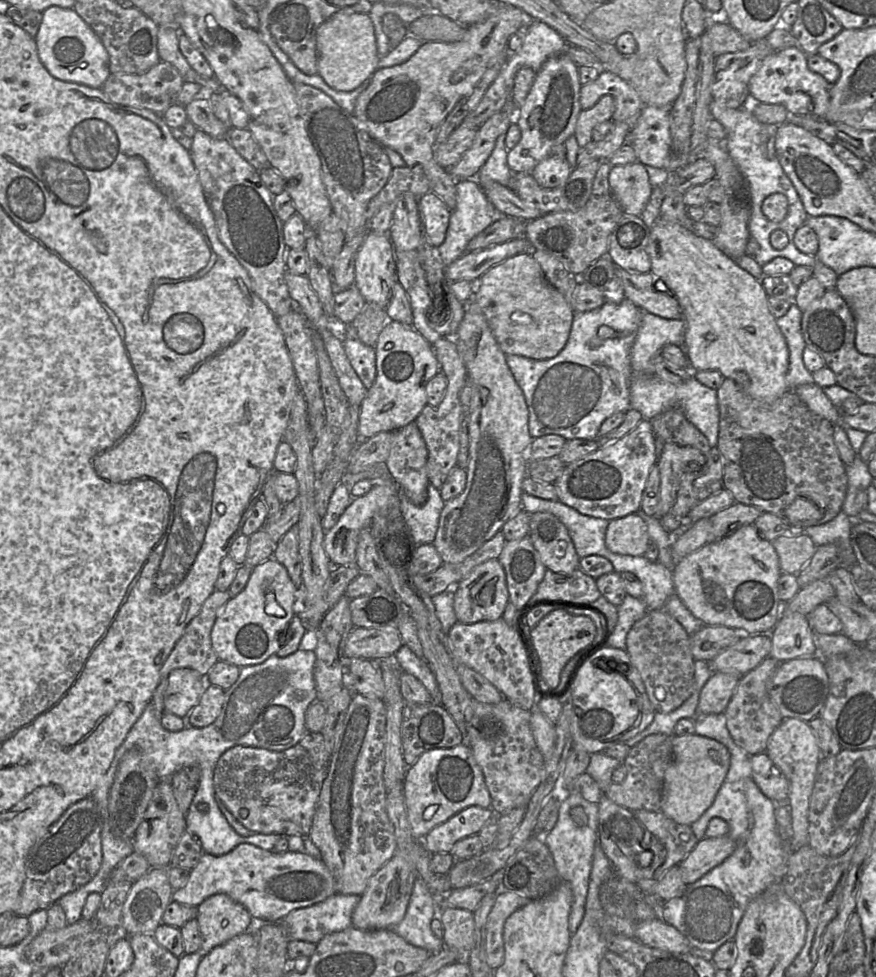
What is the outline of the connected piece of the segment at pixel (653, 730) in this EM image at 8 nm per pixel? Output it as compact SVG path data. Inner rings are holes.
M696 660L694 662L694 667L695 683L690 697L680 707L672 712L656 712L653 721L646 729L625 742L620 743L624 743L627 746L632 747L651 734L661 733L667 736L673 736L675 735L676 723L680 719L692 718L694 719L695 734L705 736L722 743L726 746L730 753L729 770L719 791L716 794L712 805L697 821L691 825L691 828L697 839L700 840L706 837L706 829L710 819L713 817L720 817L728 823L728 835L736 842L736 849L721 864L711 869L694 883L687 885L685 892L681 896L667 901L661 907L661 919L664 922L674 926L689 941L691 945L691 952L689 953L703 956L705 959L712 961L713 953L726 941L734 939L738 925L750 901L761 894L774 882L781 882L782 877L787 872L790 855L794 851L792 851L791 845L789 844L789 846L787 846L780 837L775 818L776 804L771 799L766 797L755 783L752 776L751 757L732 739L726 726L725 714L698 714L697 706L701 689L713 672L709 663L703 660Z

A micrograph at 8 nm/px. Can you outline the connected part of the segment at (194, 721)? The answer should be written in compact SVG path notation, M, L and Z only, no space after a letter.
M207 684L199 703L186 717L187 727L203 728L212 724L221 713L224 692L218 686Z

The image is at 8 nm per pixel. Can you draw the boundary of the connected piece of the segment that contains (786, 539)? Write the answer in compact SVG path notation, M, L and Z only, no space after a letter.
M806 534L783 535L772 541L782 573L797 575L814 555L817 546Z

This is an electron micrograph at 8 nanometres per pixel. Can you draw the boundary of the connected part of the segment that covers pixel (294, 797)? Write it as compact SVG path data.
M320 732L307 733L296 746L281 752L235 746L216 764L215 793L232 815L254 833L307 836L328 775L330 759L331 754Z

